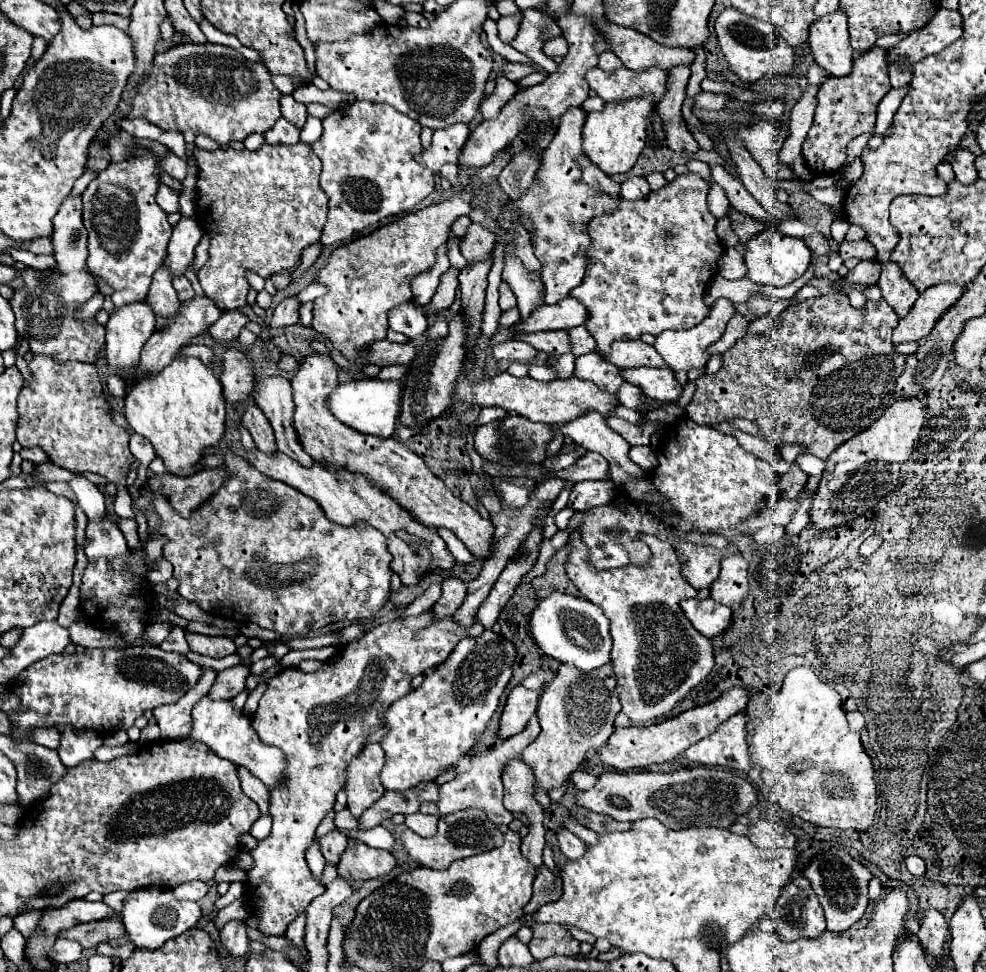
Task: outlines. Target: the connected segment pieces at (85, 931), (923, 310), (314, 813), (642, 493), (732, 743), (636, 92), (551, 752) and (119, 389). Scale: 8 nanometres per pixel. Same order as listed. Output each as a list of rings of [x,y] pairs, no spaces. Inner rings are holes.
[[[113,914],[113,916],[97,920],[97,922],[77,924],[71,930],[61,932],[61,938],[77,940],[85,950],[95,948],[101,942],[119,940],[123,936],[125,936],[125,926],[123,926],[123,920],[121,920],[121,914]]]
[[[939,284],[927,288],[911,308],[909,316],[905,316],[905,320],[899,320],[899,326],[893,332],[893,342],[899,344],[925,338],[933,330],[937,320],[957,304],[963,292],[965,288],[957,284]]]
[[[425,612],[415,618],[393,620],[389,624],[371,628],[361,640],[351,642],[341,652],[341,656],[337,654],[331,660],[323,662],[323,666],[313,674],[305,674],[299,668],[285,668],[273,678],[269,678],[267,690],[259,700],[257,712],[251,716],[251,726],[265,744],[281,748],[287,754],[289,764],[285,770],[285,790],[271,792],[271,834],[261,840],[257,848],[249,850],[253,858],[253,868],[247,870],[249,888],[245,888],[245,904],[253,914],[259,916],[259,932],[263,932],[265,936],[285,934],[287,926],[311,904],[311,900],[325,892],[325,886],[321,886],[313,878],[305,862],[305,850],[313,842],[319,822],[327,816],[329,810],[333,810],[335,794],[347,782],[349,762],[357,754],[361,754],[367,744],[367,736],[383,726],[383,716],[387,708],[411,690],[411,680],[417,674],[423,674],[425,670],[439,666],[443,660],[447,660],[457,642],[465,636],[469,636],[469,632],[455,624],[453,618],[435,620],[431,612]]]
[[[593,412],[593,414],[585,414],[585,416],[577,418],[577,420],[569,422],[569,424],[553,426],[553,432],[555,432],[555,434],[559,432],[559,434],[563,434],[565,438],[571,438],[573,442],[581,444],[585,450],[599,452],[599,454],[609,462],[609,480],[611,480],[617,488],[625,490],[633,500],[643,500],[643,502],[647,502],[647,504],[659,506],[661,510],[665,508],[665,512],[673,512],[673,506],[665,500],[665,496],[663,496],[661,492],[657,492],[657,488],[653,486],[649,474],[643,472],[635,462],[631,462],[631,458],[629,458],[629,448],[631,448],[631,446],[629,446],[617,432],[613,432],[613,430],[607,426],[607,422],[605,422],[603,416],[599,416],[599,414],[595,414],[595,412]]]
[[[747,714],[731,716],[721,728],[701,742],[685,750],[685,758],[699,766],[721,766],[735,772],[747,772],[751,768],[751,756],[747,750]]]
[[[591,68],[585,76],[591,90],[597,92],[609,104],[625,104],[637,96],[651,94],[655,102],[665,96],[667,72],[659,68],[649,68],[643,72],[633,72],[619,68],[615,72],[603,72],[601,68]]]
[[[561,664],[559,672],[539,698],[537,716],[541,722],[541,732],[521,754],[521,760],[535,776],[535,790],[551,792],[553,788],[563,786],[573,772],[581,770],[587,756],[597,752],[613,734],[613,722],[619,710],[621,702],[615,692],[611,664],[591,672],[581,672],[571,664]]]
[[[111,374],[107,378],[107,390],[111,392],[111,396],[115,396],[121,402],[125,398],[125,380],[117,374]]]

